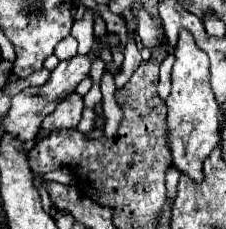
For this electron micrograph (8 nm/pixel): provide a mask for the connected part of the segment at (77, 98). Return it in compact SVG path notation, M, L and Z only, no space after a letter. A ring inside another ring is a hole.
M71 93L67 95L57 107L53 113L49 113L43 123L41 123L41 131L39 131L39 137L35 141L39 141L41 137L45 137L49 131L55 131L55 129L77 127L83 111L83 97L79 93Z

